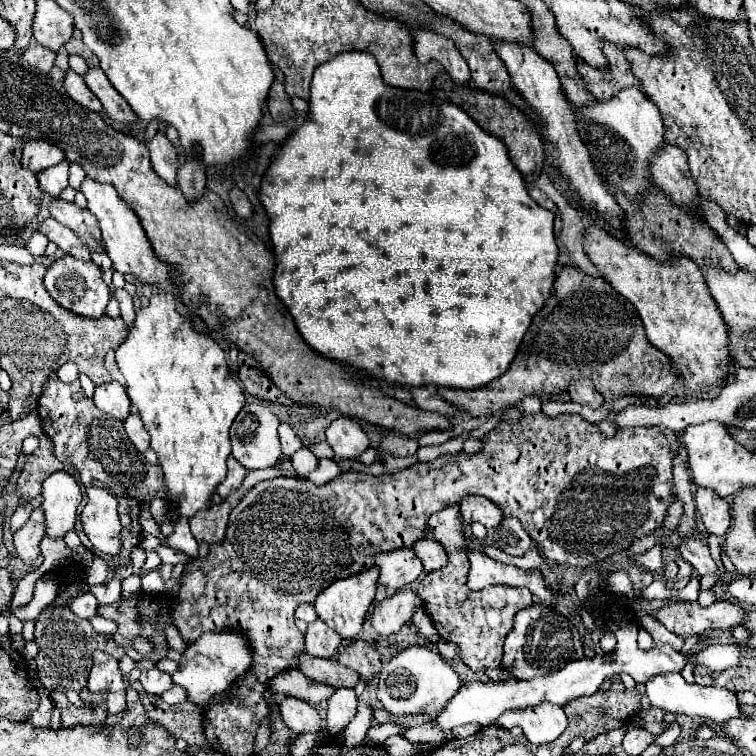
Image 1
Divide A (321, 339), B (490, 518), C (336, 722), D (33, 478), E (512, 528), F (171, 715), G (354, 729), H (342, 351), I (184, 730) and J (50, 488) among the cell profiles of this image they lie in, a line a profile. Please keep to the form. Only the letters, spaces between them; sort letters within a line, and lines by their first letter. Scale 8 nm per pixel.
A H
B
C
D
E
F I
G
J

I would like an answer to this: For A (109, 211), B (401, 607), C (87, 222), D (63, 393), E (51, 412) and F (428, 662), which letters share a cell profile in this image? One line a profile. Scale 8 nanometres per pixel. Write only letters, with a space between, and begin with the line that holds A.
A
B
C
D E
F

